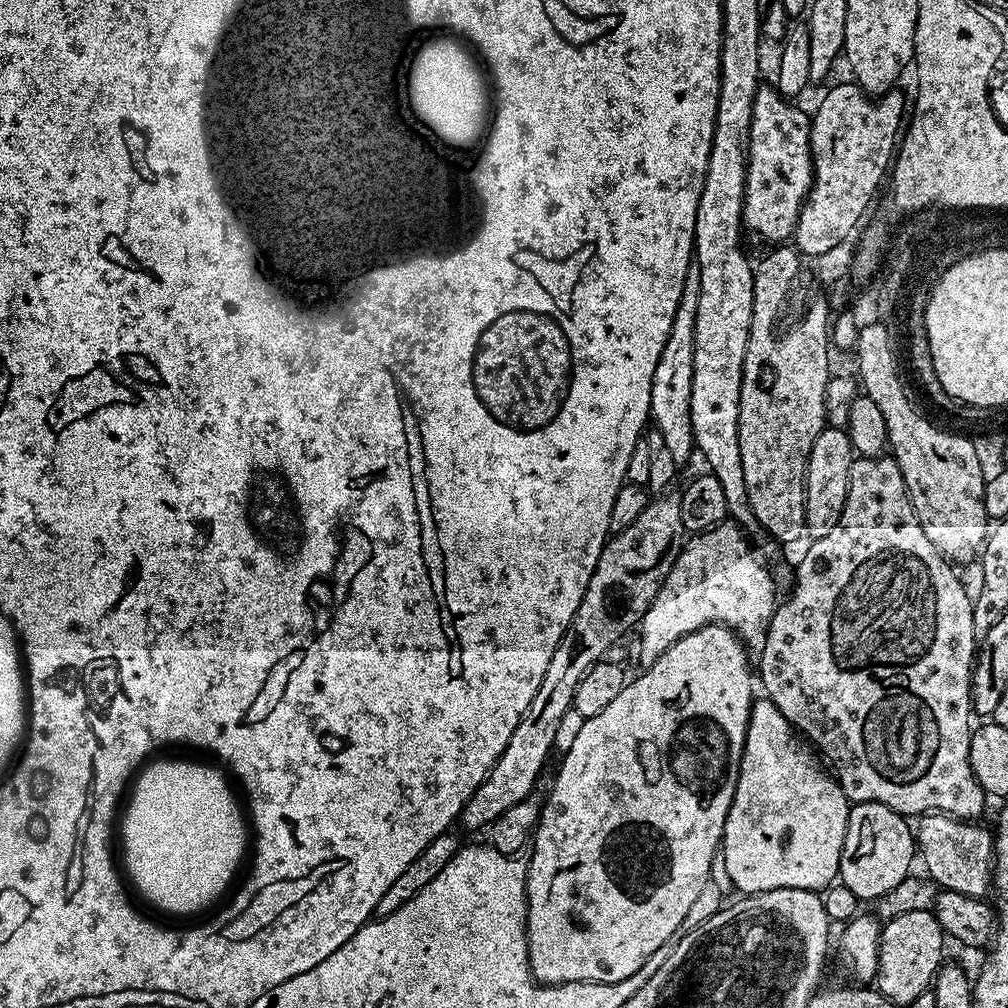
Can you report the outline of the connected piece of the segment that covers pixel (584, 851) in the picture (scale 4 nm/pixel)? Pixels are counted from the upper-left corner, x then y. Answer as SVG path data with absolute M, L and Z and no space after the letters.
M708 624L702 629L694 630L693 633L686 634L685 637L679 638L678 642L674 642L672 646L652 666L643 669L637 680L629 679L624 685L624 689L618 694L618 698L614 698L610 706L606 706L606 710L602 711L593 717L585 719L582 730L578 733L578 738L574 741L574 746L568 752L563 753L560 769L556 772L556 781L552 784L552 789L548 792L548 800L543 801L540 810L540 822L536 826L534 833L534 843L532 844L532 855L527 861L528 865L528 961L530 962L530 970L532 977L541 984L549 984L551 982L565 982L570 986L575 986L581 980L600 980L599 982L611 982L620 980L626 973L636 974L638 967L646 959L650 958L650 954L654 954L654 950L658 950L658 946L669 943L682 929L682 918L686 918L686 914L690 910L690 906L698 898L698 893L701 892L702 886L706 886L711 874L711 860L718 853L724 838L724 823L726 822L726 814L732 805L732 799L736 793L736 779L738 778L738 770L740 769L740 759L742 758L742 750L744 749L744 739L746 738L746 730L748 729L748 719L750 718L750 710L754 703L754 695L752 696L752 684L754 688L754 672L748 669L750 666L749 655L745 645L740 637L731 628L726 628L721 624Z

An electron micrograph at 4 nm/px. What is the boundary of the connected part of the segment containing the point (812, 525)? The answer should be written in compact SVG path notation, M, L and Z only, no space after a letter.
M826 426L822 430L822 434L818 434L818 438L814 438L814 446L810 446L810 458L804 475L804 489L806 490L804 527L812 540L830 534L830 530L834 530L834 526L838 526L838 522L842 518L842 510L846 506L853 459L852 443L845 429Z

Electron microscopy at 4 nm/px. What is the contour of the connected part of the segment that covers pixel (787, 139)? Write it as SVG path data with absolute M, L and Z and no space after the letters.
M762 86L756 91L752 124L746 137L748 177L744 183L743 227L757 232L764 240L788 242L795 237L796 223L804 201L812 190L812 143L809 113L795 108L781 97L775 87Z

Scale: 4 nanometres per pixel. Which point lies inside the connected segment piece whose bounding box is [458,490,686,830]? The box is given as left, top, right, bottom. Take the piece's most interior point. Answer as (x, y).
(635, 562)

